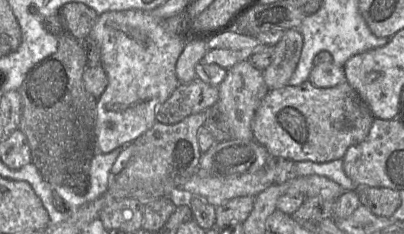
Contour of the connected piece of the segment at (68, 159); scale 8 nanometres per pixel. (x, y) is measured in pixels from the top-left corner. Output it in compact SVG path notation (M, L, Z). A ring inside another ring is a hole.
M64 32L58 37L57 51L37 63L27 73L21 87L17 90L22 104L18 128L28 140L31 162L52 189L68 189L77 195L85 195L89 190L90 165L93 157L98 153L95 141L97 99L85 89L83 73L86 67L86 55L81 41Z

